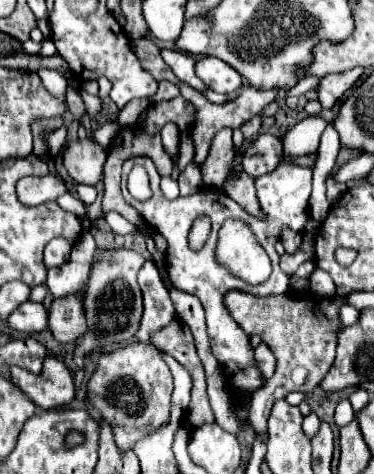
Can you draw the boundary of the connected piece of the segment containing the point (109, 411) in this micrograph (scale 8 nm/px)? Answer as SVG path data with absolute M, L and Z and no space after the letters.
M134 342L126 348L114 350L110 354L102 354L96 372L88 382L88 398L94 404L94 408L100 412L100 416L112 426L112 432L116 436L116 446L122 452L132 450L134 444L142 436L146 436L146 432L154 432L170 422L170 394L172 394L172 374L166 362L162 360L162 352L154 344L144 344L144 342Z

